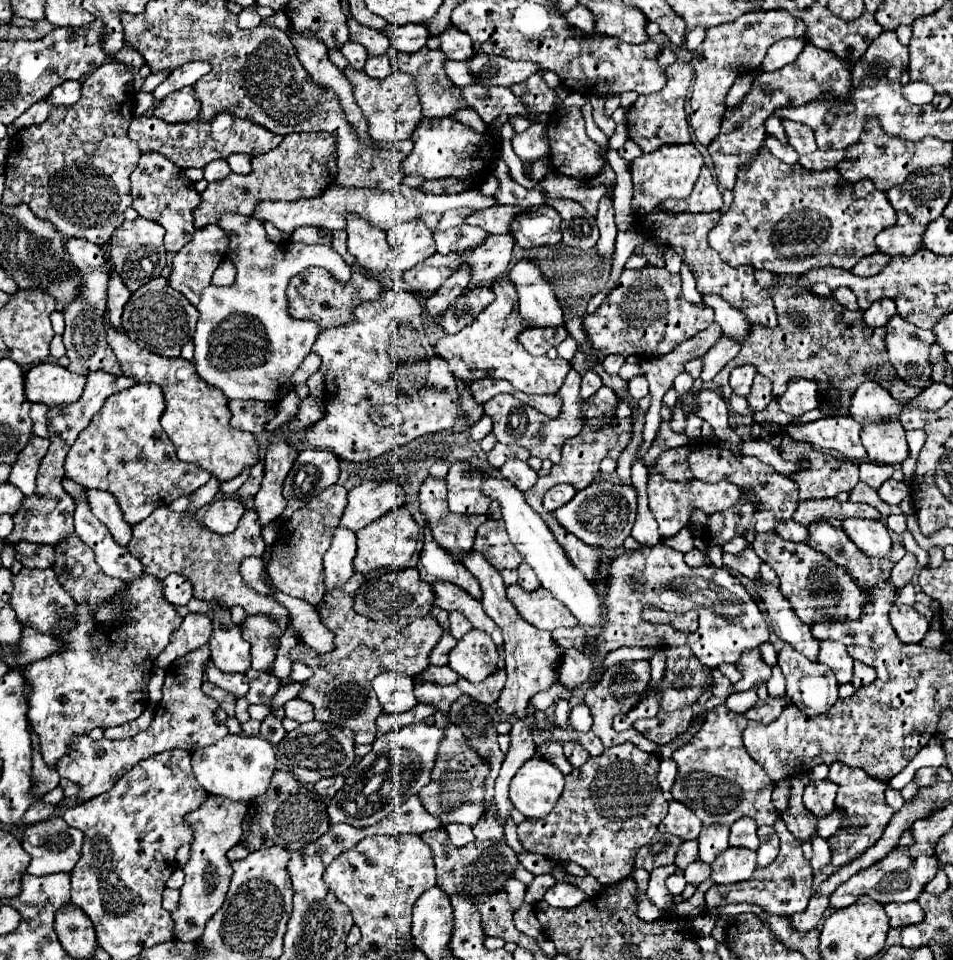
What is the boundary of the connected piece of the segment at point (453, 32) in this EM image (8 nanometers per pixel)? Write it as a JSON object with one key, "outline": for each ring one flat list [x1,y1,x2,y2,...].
{"outline":[[450,26,442,34,438,34,438,40,440,40,440,50,452,60,468,60,474,54,470,36,460,32,456,26]]}

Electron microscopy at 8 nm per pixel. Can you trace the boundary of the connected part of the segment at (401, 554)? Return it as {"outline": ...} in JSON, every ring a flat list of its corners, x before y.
{"outline":[[406,506,394,508,388,514,380,516,378,520,370,522,366,528,362,528,356,538,358,538,358,554,354,558,354,570,356,572,370,572,376,568,402,568,414,554,416,550,416,540,418,540,418,524,414,522,412,514,406,510]]}

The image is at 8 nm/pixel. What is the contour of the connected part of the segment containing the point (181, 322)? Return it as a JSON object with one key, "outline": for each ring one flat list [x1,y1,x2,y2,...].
{"outline":[[154,278,150,282,146,282,144,286,140,286,136,292,132,292,130,300,126,302,124,306,124,312,122,312,122,330,142,348,150,350,150,352,156,352,160,356,166,356,166,358,178,358,180,356,180,348,192,340,194,336,194,330,196,330,196,322,198,322,198,310,176,290,170,288,168,280,166,278]]}

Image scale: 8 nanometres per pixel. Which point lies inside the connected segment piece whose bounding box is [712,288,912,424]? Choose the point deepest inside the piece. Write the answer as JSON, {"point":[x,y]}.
{"point":[833,347]}

